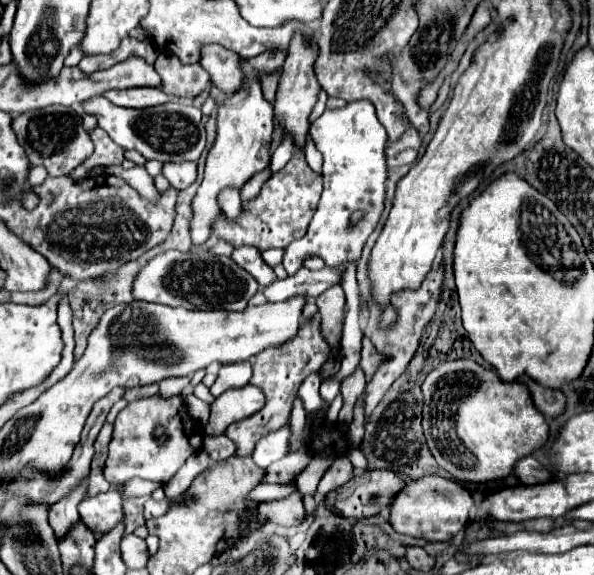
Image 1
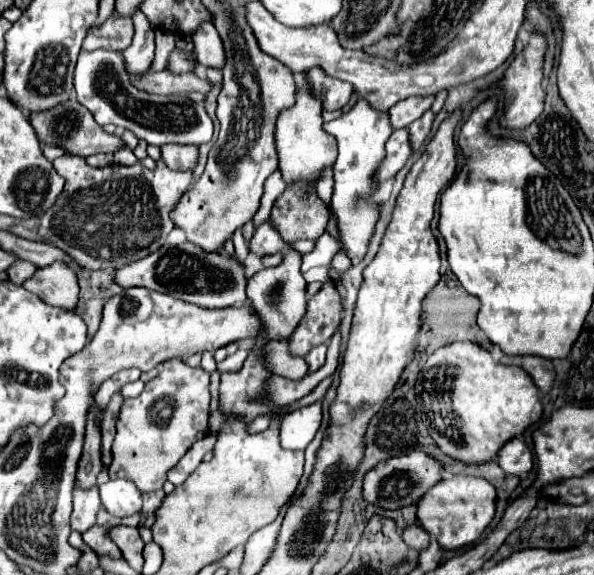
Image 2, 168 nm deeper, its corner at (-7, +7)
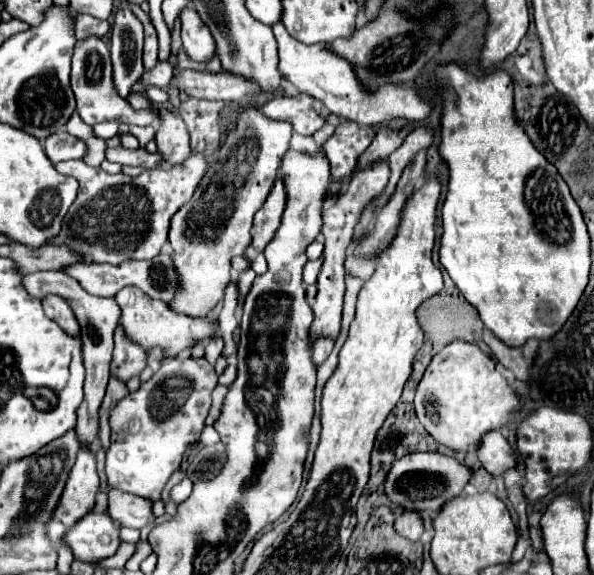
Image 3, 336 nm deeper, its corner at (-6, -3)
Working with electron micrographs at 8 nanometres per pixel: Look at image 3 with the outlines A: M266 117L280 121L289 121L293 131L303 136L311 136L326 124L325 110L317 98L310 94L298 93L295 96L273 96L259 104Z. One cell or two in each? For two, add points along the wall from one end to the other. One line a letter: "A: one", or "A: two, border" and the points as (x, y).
A: one

